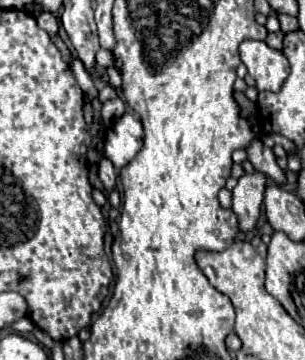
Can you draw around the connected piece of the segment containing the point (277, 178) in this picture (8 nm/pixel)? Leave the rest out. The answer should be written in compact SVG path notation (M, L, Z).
M255 140L255 142L251 142L247 152L249 152L249 160L251 160L251 164L255 166L257 172L265 174L275 184L281 184L281 186L287 184L285 170L277 164L277 158L275 158L271 148L265 148L261 140Z

